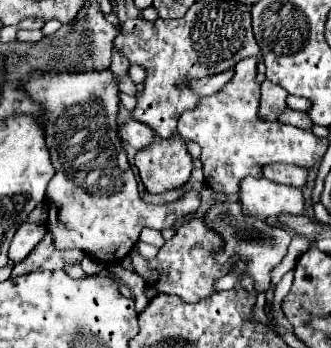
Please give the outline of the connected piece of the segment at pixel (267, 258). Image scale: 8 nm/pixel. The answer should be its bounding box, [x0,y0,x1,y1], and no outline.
[204,199,290,293]

